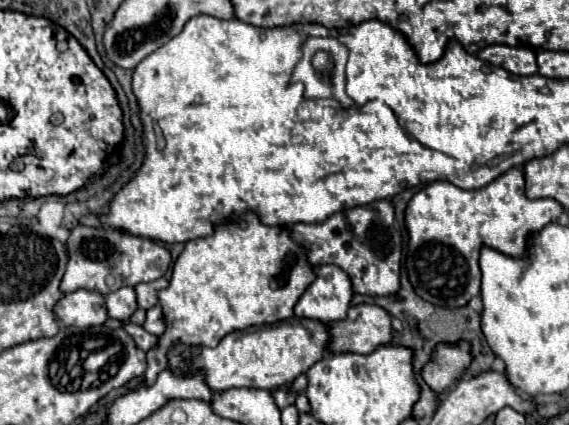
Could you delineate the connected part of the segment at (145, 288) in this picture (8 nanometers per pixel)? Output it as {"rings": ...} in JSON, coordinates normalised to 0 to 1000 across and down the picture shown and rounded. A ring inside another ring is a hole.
{"rings":[[[290,654],[269,659],[269,664],[262,664],[262,668],[241,668],[241,673],[237,673],[237,687],[241,687],[241,715],[244,715],[251,729],[269,725],[269,720],[279,711],[276,687],[286,682],[286,678],[293,678],[293,673],[297,673],[297,664],[293,664]]]}

